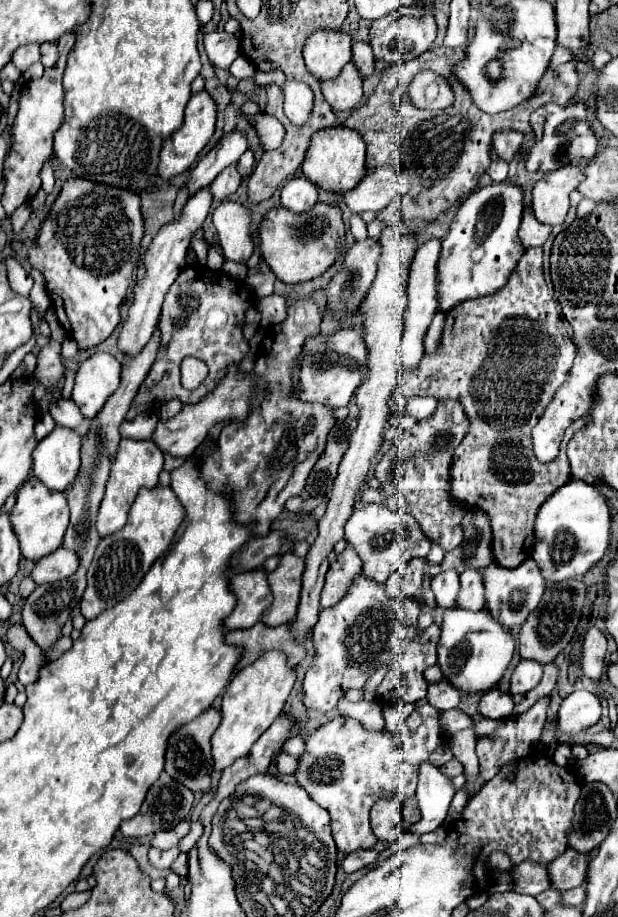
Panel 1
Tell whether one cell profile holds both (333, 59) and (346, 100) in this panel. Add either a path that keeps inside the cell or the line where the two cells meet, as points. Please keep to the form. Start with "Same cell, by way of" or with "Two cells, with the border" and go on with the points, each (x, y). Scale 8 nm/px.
Two cells, with the border (321, 83), (335, 80), (337, 78), (337, 75), (340, 75), (340, 72), (344, 69), (344, 66), (346, 66), (348, 62), (352, 61)

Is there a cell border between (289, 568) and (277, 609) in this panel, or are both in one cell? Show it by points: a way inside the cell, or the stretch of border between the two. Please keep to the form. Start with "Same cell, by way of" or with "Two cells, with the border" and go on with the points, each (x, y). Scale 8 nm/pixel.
Same cell, by way of (278, 587)

